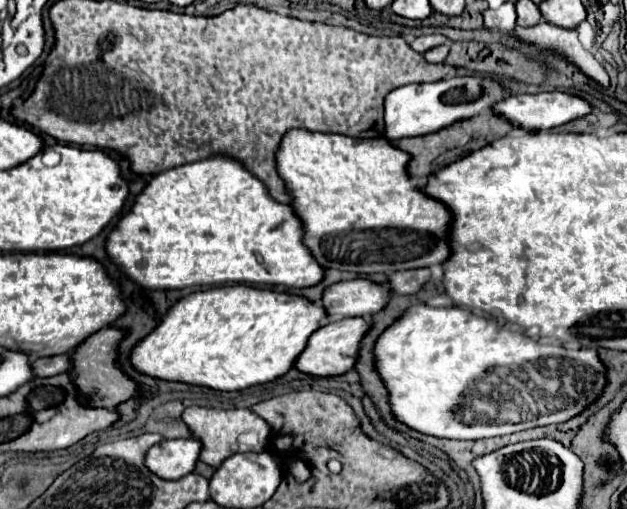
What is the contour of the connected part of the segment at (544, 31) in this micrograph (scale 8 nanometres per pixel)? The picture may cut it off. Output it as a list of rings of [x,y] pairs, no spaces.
[[[540,20],[536,26],[530,28],[520,28],[516,26],[514,30],[509,32],[510,35],[518,36],[526,42],[534,42],[540,44],[540,48],[550,48],[556,52],[562,52],[572,64],[576,64],[586,76],[594,78],[596,82],[600,82],[604,88],[608,88],[608,74],[604,70],[604,66],[594,58],[594,54],[590,50],[586,50],[580,40],[578,40],[578,32],[572,30],[564,30],[558,26],[552,26],[546,20]]]

